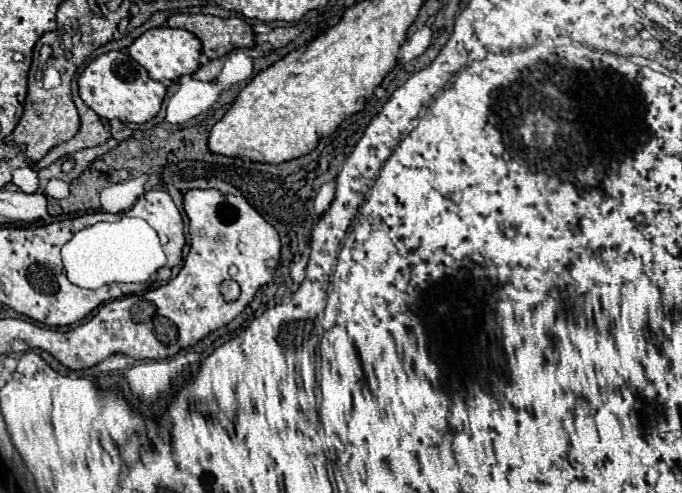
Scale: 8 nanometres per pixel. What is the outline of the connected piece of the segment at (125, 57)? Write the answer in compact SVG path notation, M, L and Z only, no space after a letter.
M108 51L92 61L78 79L82 101L94 109L100 117L112 121L128 121L128 123L146 123L150 121L162 105L166 95L166 87L160 81L148 77L148 71L136 63L128 51Z

